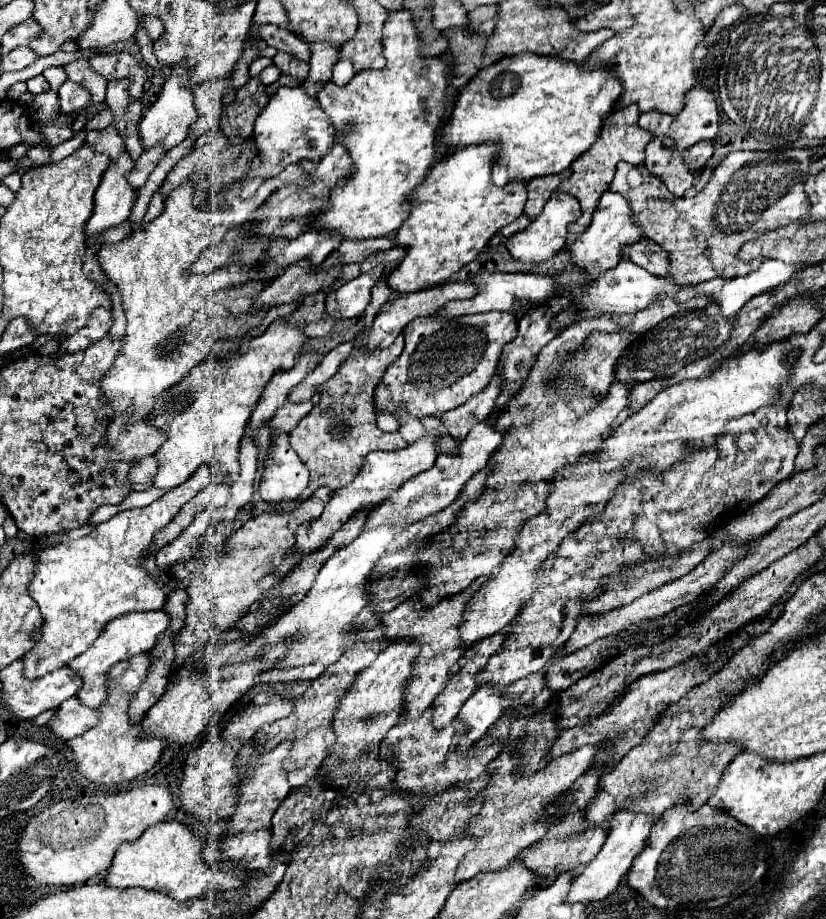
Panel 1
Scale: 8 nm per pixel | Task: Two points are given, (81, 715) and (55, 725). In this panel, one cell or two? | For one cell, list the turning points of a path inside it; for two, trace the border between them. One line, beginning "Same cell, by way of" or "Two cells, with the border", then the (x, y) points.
Same cell, by way of (69, 728)

